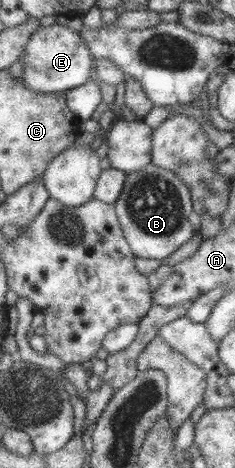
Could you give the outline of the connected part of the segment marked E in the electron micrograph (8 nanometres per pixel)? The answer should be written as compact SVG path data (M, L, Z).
M56 23L40 28L21 59L24 65L23 81L37 93L68 93L91 81L92 54L90 42L85 41L77 30Z

